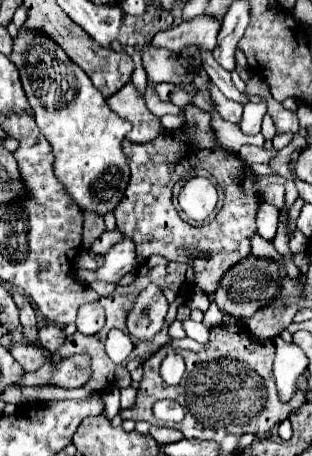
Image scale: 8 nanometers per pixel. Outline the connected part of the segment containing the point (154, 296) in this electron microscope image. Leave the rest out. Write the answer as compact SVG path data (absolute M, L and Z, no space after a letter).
M151 283L151 287L145 287L141 295L135 299L133 309L127 315L127 329L133 339L149 341L155 337L155 333L161 331L163 319L167 313L167 299L161 295L161 289Z

